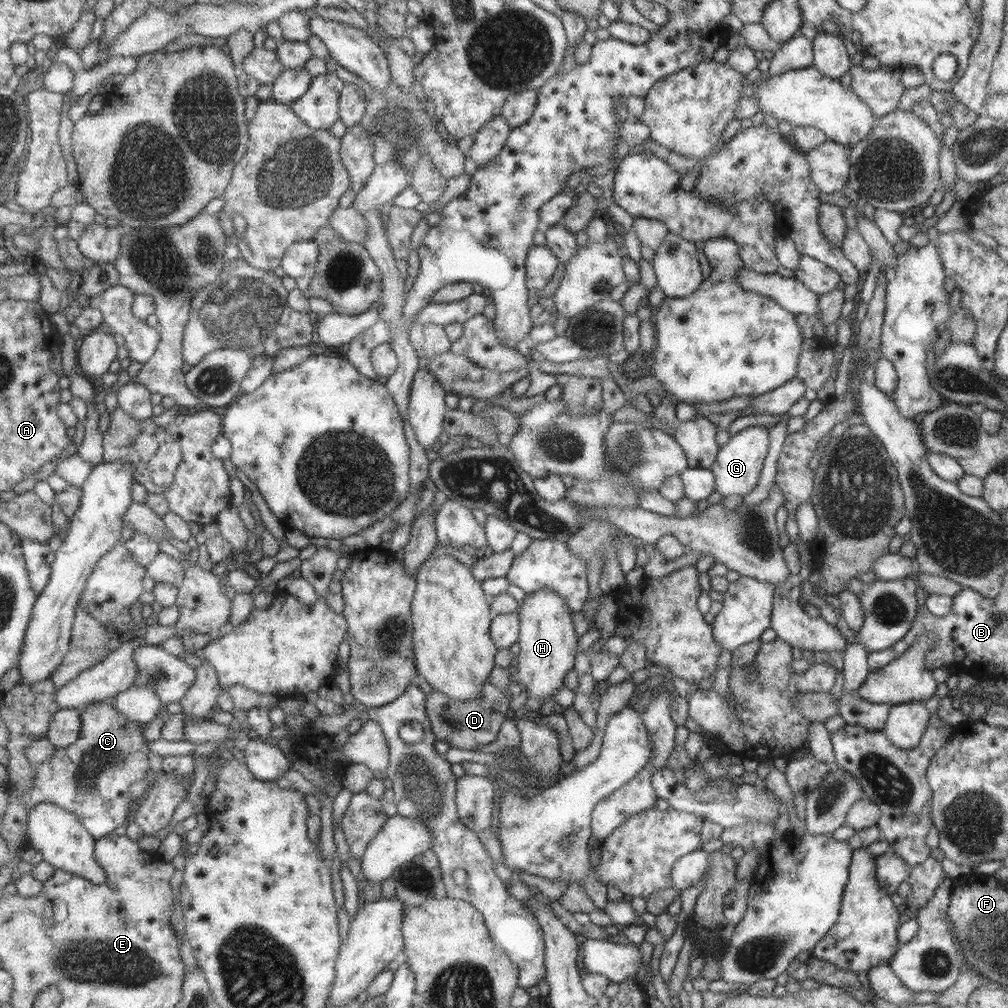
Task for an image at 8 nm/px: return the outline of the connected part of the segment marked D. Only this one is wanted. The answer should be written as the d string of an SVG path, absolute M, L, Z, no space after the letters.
M490 682L484 686L482 697L474 700L453 700L444 692L434 689L427 696L428 713L438 740L465 750L475 750L477 746L495 742L503 722L507 720L508 712L515 710L517 703L505 691Z

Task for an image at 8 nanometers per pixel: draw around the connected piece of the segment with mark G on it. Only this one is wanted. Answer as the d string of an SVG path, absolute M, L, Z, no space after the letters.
M748 426L730 435L725 445L719 447L710 472L715 478L715 488L722 498L730 494L747 494L760 478L760 471L769 450L770 432L765 426Z

